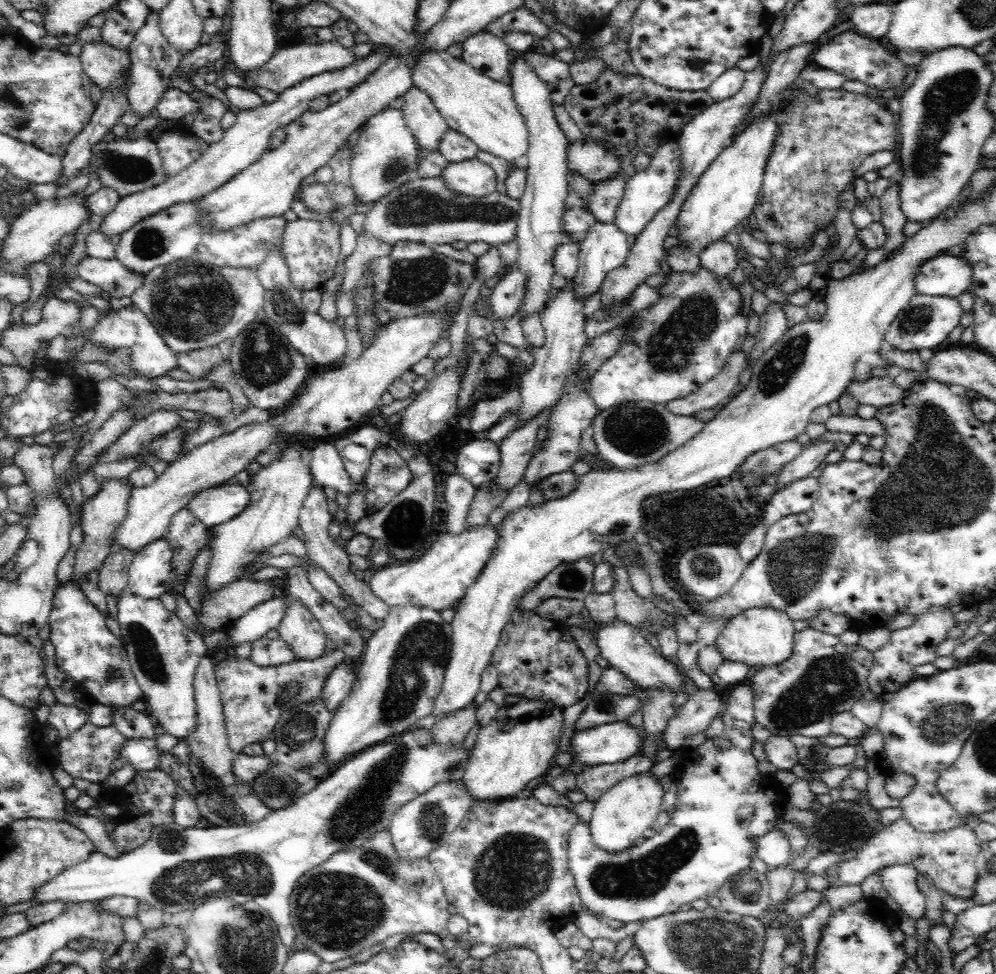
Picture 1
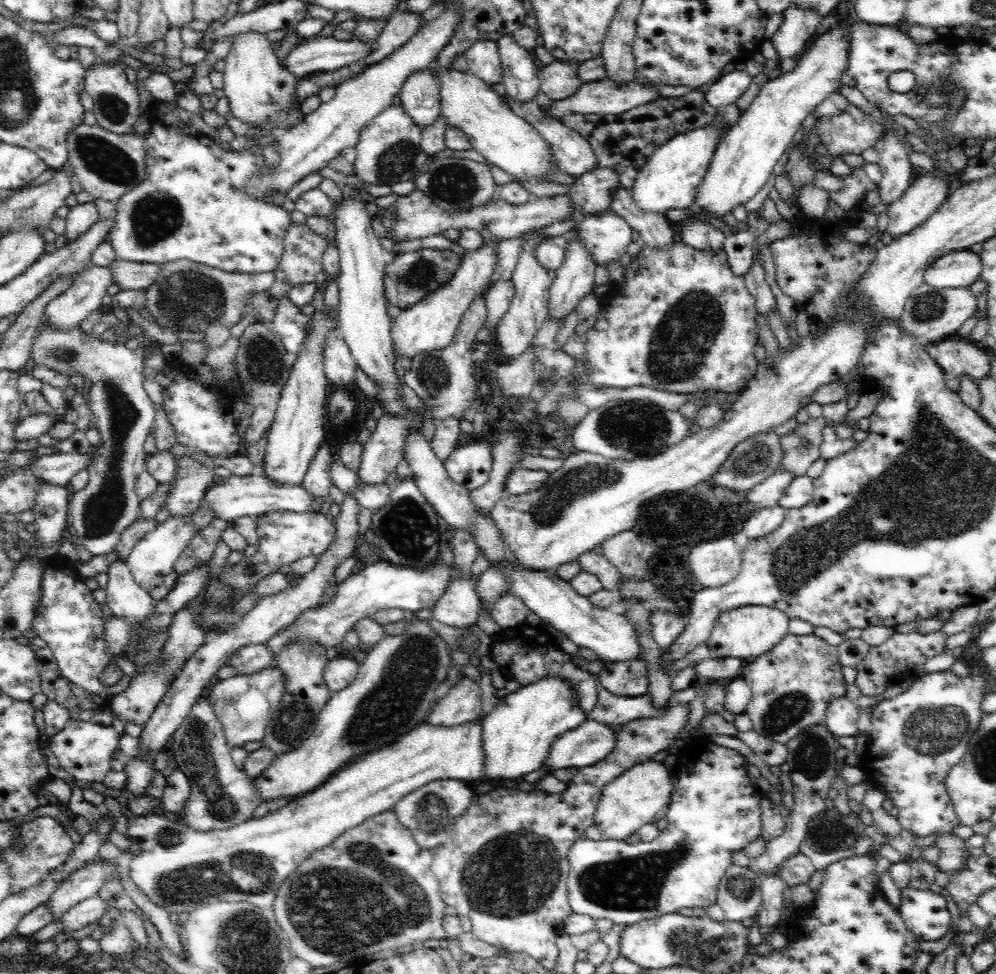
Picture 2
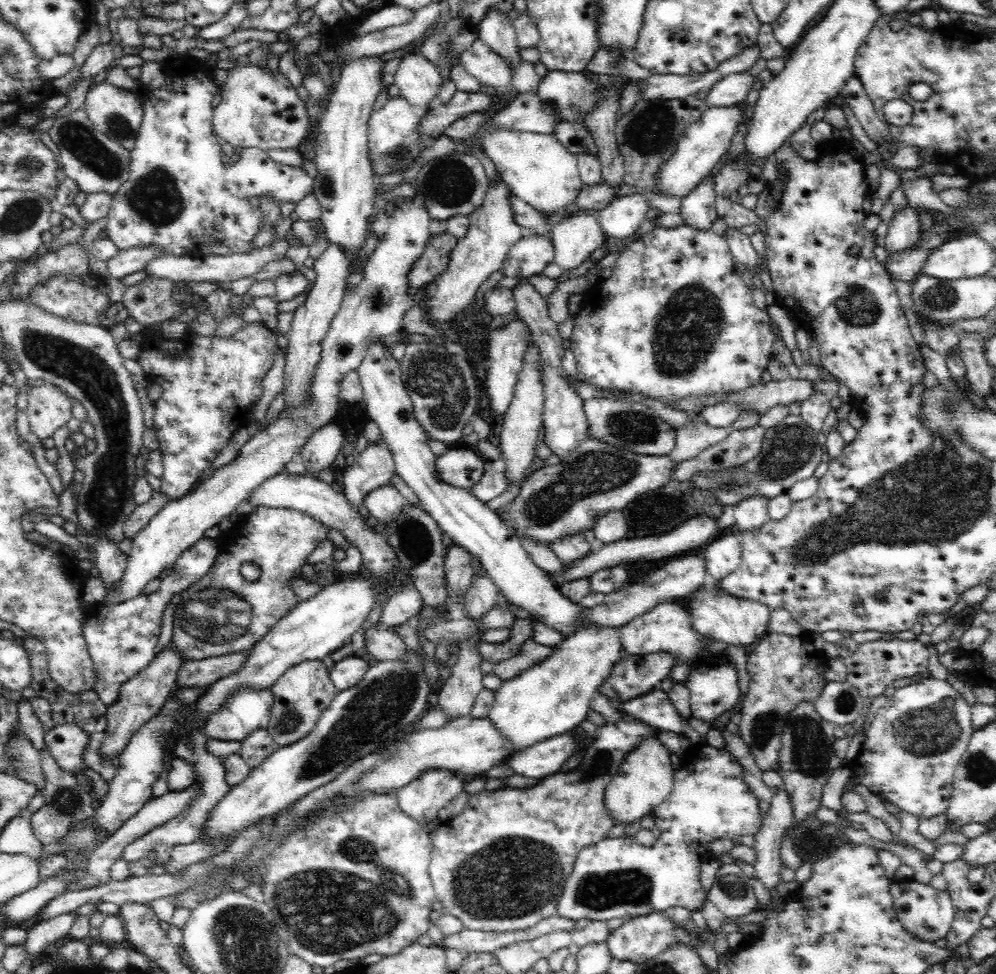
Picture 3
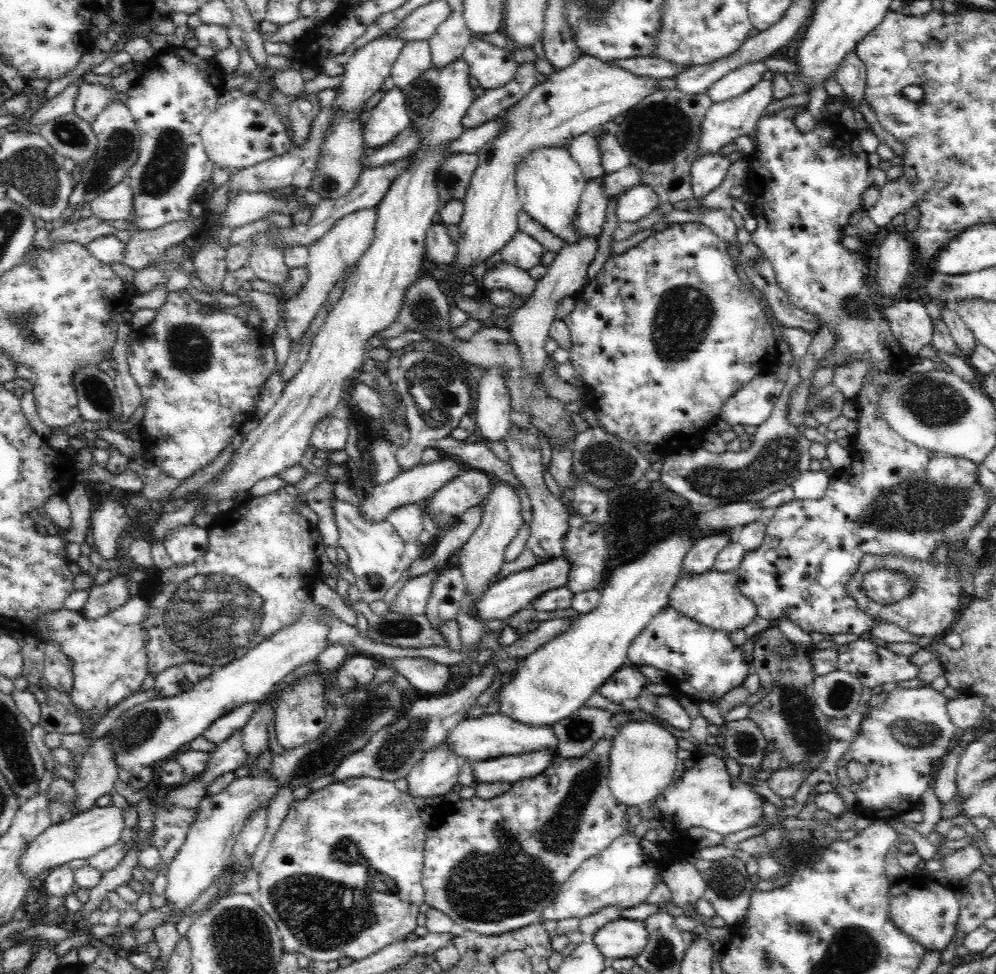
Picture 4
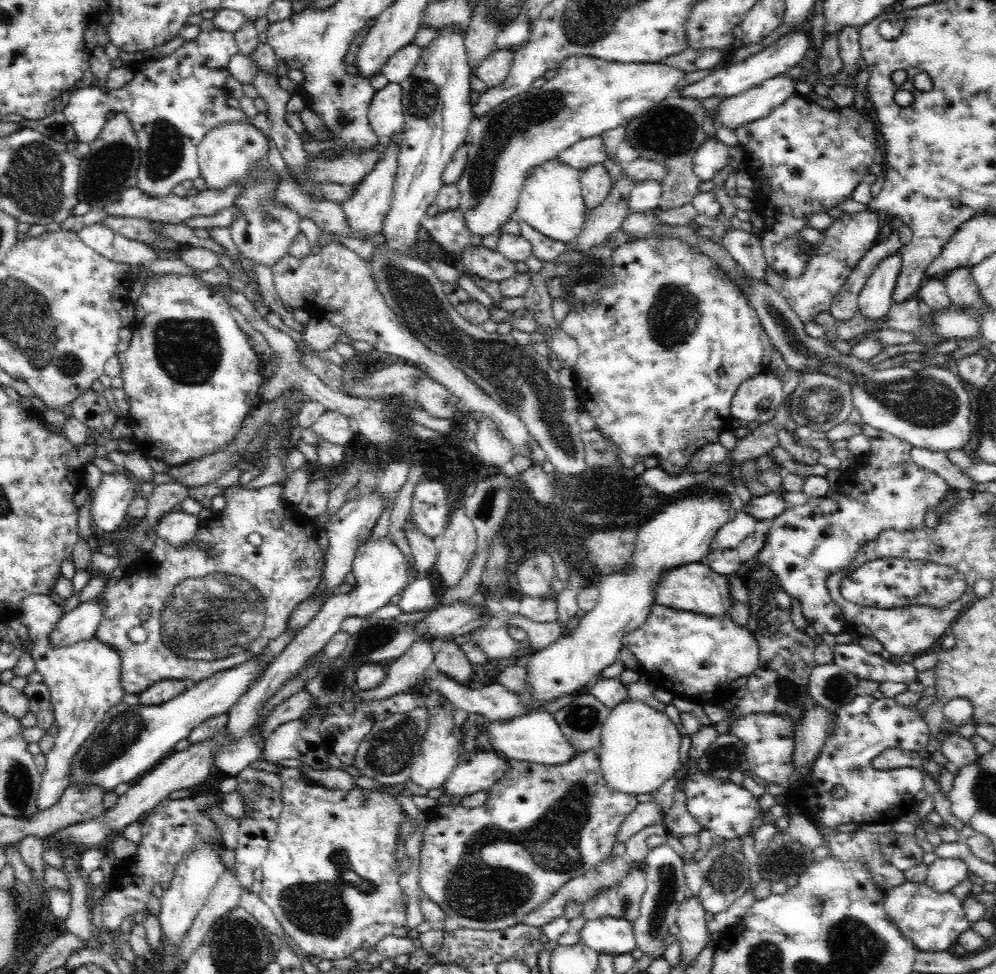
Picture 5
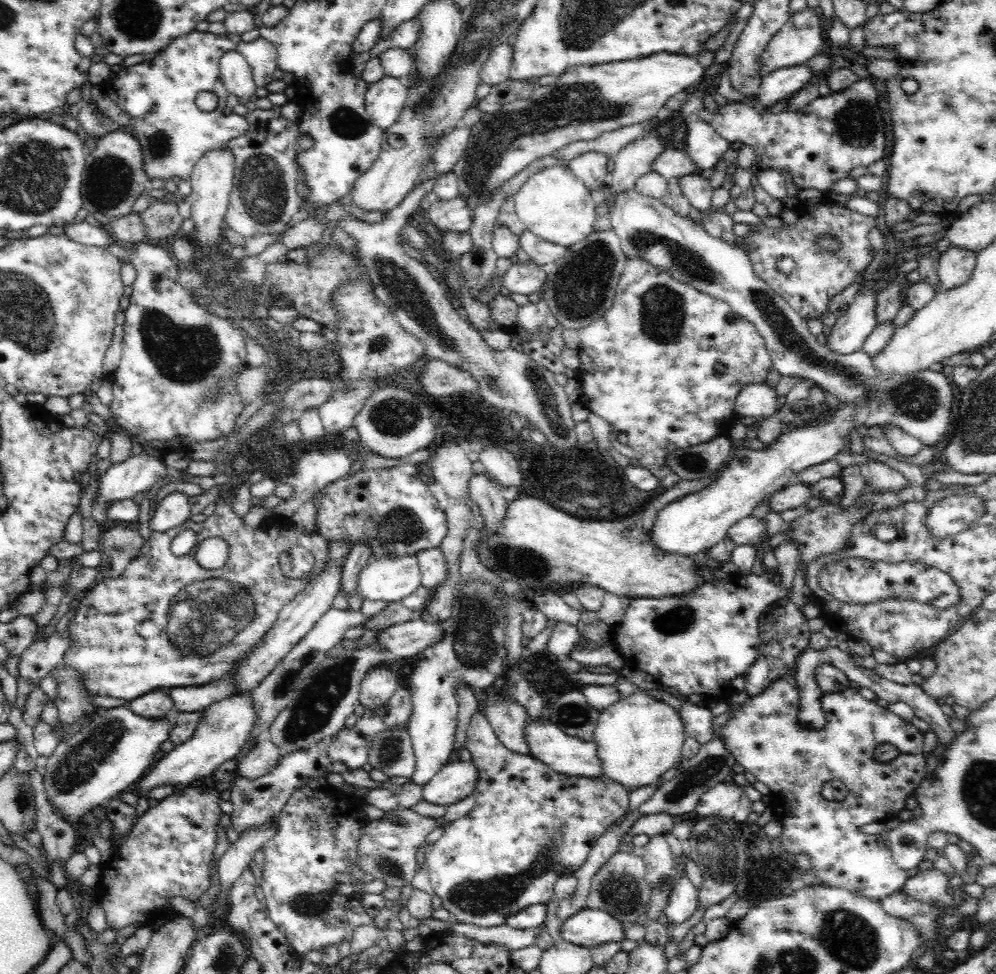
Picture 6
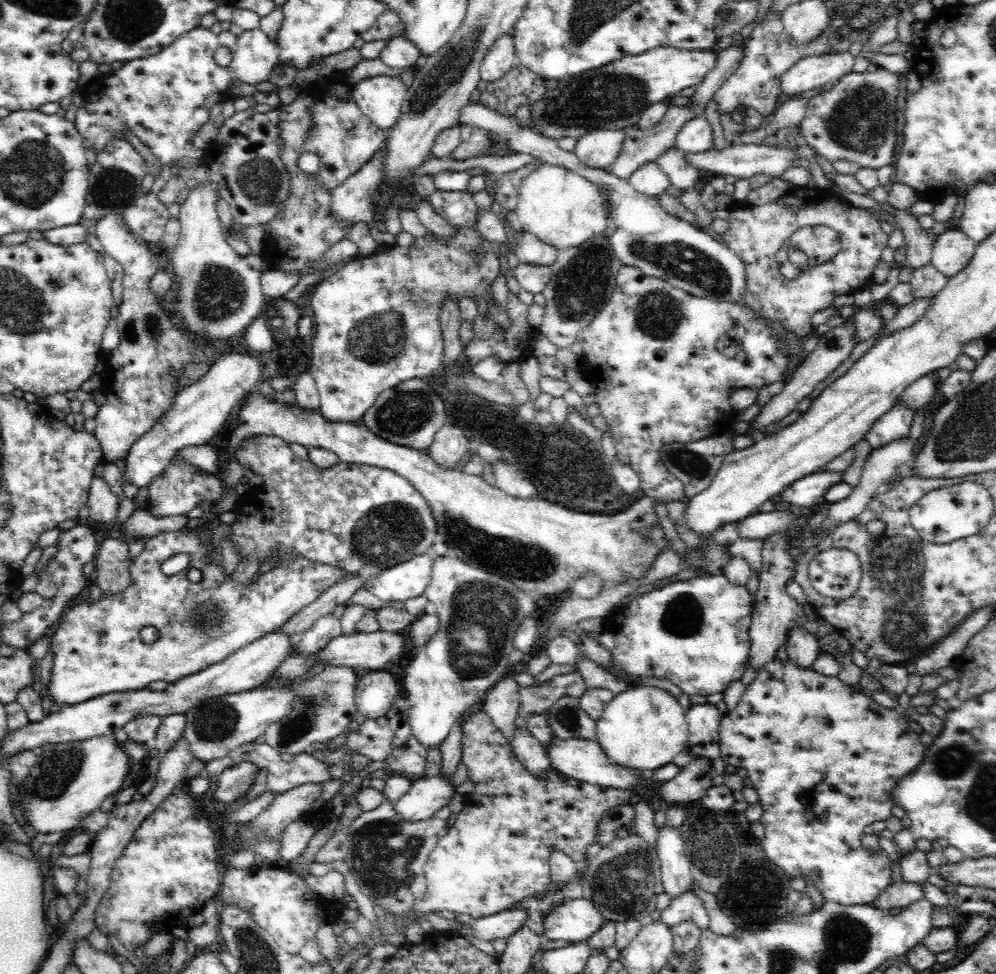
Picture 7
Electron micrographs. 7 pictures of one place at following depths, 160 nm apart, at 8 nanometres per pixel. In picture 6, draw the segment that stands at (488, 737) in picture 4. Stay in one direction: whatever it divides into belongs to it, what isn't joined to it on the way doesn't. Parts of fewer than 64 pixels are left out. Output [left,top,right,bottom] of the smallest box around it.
[526,720,603,778]

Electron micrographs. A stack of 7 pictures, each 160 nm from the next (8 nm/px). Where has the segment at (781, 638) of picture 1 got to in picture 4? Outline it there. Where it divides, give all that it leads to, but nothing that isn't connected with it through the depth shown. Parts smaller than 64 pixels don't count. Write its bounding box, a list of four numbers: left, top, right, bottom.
[669,566,757,633]

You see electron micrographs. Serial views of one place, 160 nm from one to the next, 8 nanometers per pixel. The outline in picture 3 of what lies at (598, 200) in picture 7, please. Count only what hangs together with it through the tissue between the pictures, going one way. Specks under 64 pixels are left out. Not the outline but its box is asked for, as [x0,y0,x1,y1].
[482,130,583,218]

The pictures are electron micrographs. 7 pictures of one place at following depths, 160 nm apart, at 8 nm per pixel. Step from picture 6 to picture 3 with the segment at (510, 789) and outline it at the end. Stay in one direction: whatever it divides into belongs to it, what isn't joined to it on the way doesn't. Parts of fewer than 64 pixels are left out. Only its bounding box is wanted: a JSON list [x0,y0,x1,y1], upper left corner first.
[428,721,655,932]

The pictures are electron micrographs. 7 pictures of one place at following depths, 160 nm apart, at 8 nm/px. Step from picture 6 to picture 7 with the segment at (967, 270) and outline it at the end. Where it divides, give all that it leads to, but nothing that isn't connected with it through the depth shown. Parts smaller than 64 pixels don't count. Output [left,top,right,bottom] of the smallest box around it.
[931,228,978,278]

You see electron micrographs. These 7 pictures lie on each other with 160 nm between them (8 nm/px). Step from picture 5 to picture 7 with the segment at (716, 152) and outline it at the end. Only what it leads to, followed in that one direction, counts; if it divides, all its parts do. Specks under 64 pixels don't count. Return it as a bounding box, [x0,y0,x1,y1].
[675,117,714,153]

